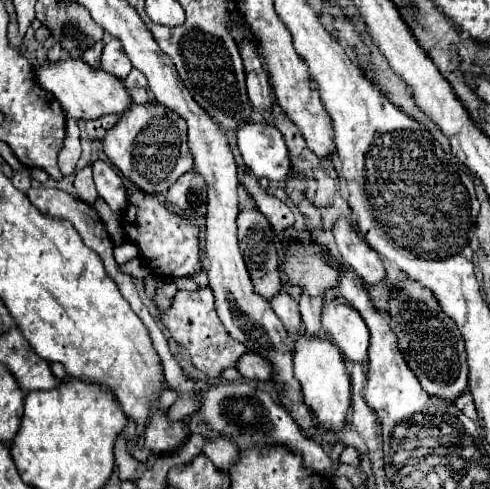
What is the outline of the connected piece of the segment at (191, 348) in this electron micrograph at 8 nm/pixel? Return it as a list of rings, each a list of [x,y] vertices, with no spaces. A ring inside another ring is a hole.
[[[202,287],[196,291],[178,291],[172,297],[172,305],[164,313],[160,313],[160,319],[170,331],[172,339],[190,353],[194,367],[200,369],[208,379],[220,379],[224,369],[236,367],[238,359],[250,353],[246,345],[232,339],[230,333],[224,329],[222,321],[216,315],[210,287]]]

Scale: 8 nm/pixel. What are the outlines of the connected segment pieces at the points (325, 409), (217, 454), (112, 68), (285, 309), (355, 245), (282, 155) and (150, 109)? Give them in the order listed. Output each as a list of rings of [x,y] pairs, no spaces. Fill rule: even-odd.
[[[306,333],[306,337],[296,339],[294,377],[300,381],[304,403],[312,409],[316,421],[320,425],[328,425],[330,431],[340,431],[348,423],[348,415],[352,409],[352,385],[342,355],[328,337],[318,339]]]
[[[208,439],[204,445],[204,455],[210,457],[224,473],[230,471],[232,463],[238,459],[238,447],[228,439]]]
[[[112,39],[110,43],[104,45],[104,51],[102,51],[102,69],[108,71],[110,75],[118,77],[118,79],[126,79],[128,73],[132,71],[132,63],[128,61],[128,55],[124,53],[120,41]]]
[[[280,291],[276,299],[272,299],[272,309],[278,315],[278,319],[284,323],[288,335],[292,339],[296,339],[302,333],[302,319],[300,319],[300,311],[298,311],[298,303],[296,299],[290,297],[288,291]]]
[[[340,219],[334,227],[334,237],[340,249],[342,261],[354,269],[354,273],[366,281],[368,285],[382,285],[386,281],[384,265],[378,253],[368,247],[368,243],[348,225],[348,221]]]
[[[250,123],[238,129],[238,149],[250,173],[258,179],[286,185],[292,175],[290,151],[274,125]]]
[[[132,105],[132,113],[124,113],[120,121],[104,137],[104,153],[132,181],[148,195],[160,197],[186,171],[192,169],[192,153],[188,153],[184,121],[162,105]]]

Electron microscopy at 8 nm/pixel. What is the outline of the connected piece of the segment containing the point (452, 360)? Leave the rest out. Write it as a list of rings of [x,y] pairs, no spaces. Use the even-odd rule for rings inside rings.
[[[406,279],[398,289],[394,289],[394,297],[390,301],[390,327],[398,337],[408,367],[416,373],[426,393],[444,399],[456,399],[466,389],[468,365],[464,339],[456,323],[442,313],[432,293],[422,289],[422,285],[416,281]]]

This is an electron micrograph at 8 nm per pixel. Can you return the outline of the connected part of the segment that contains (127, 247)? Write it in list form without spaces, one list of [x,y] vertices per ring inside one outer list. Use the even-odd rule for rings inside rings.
[[[126,241],[124,245],[120,245],[120,247],[114,249],[114,257],[116,257],[118,263],[126,263],[128,259],[132,259],[136,255],[138,255],[138,247],[132,241]]]

